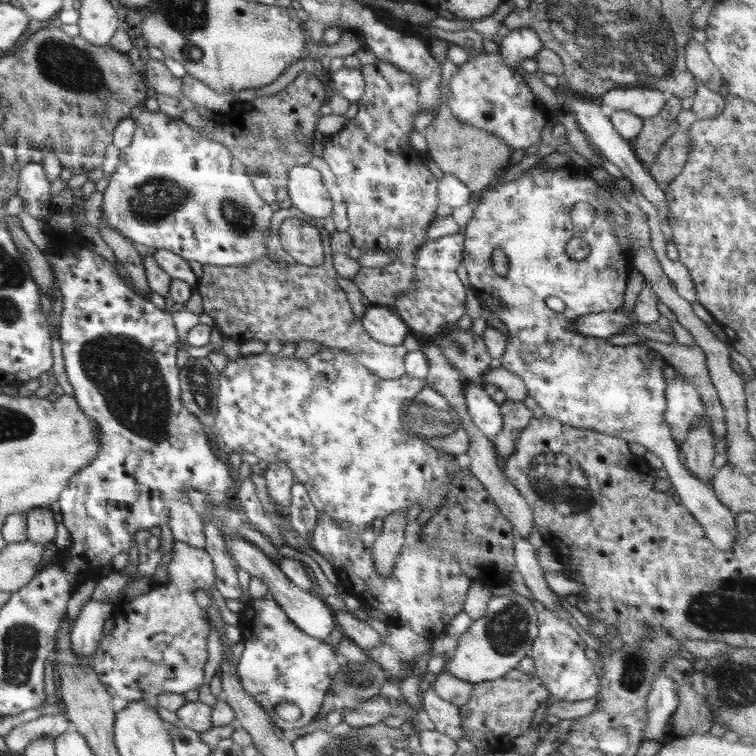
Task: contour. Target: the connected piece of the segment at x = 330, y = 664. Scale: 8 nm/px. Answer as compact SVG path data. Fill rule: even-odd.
M268 594L258 600L249 601L237 626L244 642L244 651L237 666L241 688L247 692L266 712L270 720L284 732L290 734L294 728L310 725L320 710L332 678L342 664L329 642L318 640L302 632ZM280 702L293 702L302 711L296 721L279 717L274 707Z

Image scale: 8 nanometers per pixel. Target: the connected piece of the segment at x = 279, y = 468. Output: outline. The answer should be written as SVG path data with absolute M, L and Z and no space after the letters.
M286 462L270 463L264 477L271 500L282 507L289 506L291 488L296 480L292 470L286 466Z

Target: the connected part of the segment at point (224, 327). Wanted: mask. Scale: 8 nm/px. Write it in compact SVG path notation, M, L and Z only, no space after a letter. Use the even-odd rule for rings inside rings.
M293 206L274 211L267 238L267 252L280 256L280 260L285 260L288 267L281 269L270 259L270 255L264 255L247 265L203 265L203 274L196 288L203 298L204 313L209 314L214 323L220 326L222 335L237 340L240 345L250 340L262 340L267 344L275 338L283 344L316 340L324 349L340 349L351 354L377 377L392 380L406 375L403 359L407 353L406 347L403 344L385 345L374 340L366 332L361 319L353 313L347 294L335 279L339 274L332 267L330 242L324 244L324 264L318 266L300 264L282 248L279 226L288 218L310 223L320 230L320 236L330 236L324 230L324 219L311 218Z

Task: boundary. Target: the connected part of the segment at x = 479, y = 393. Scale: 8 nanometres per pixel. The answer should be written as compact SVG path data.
M466 381L464 387L467 412L471 422L488 439L496 438L503 426L500 405L483 390L480 381Z

